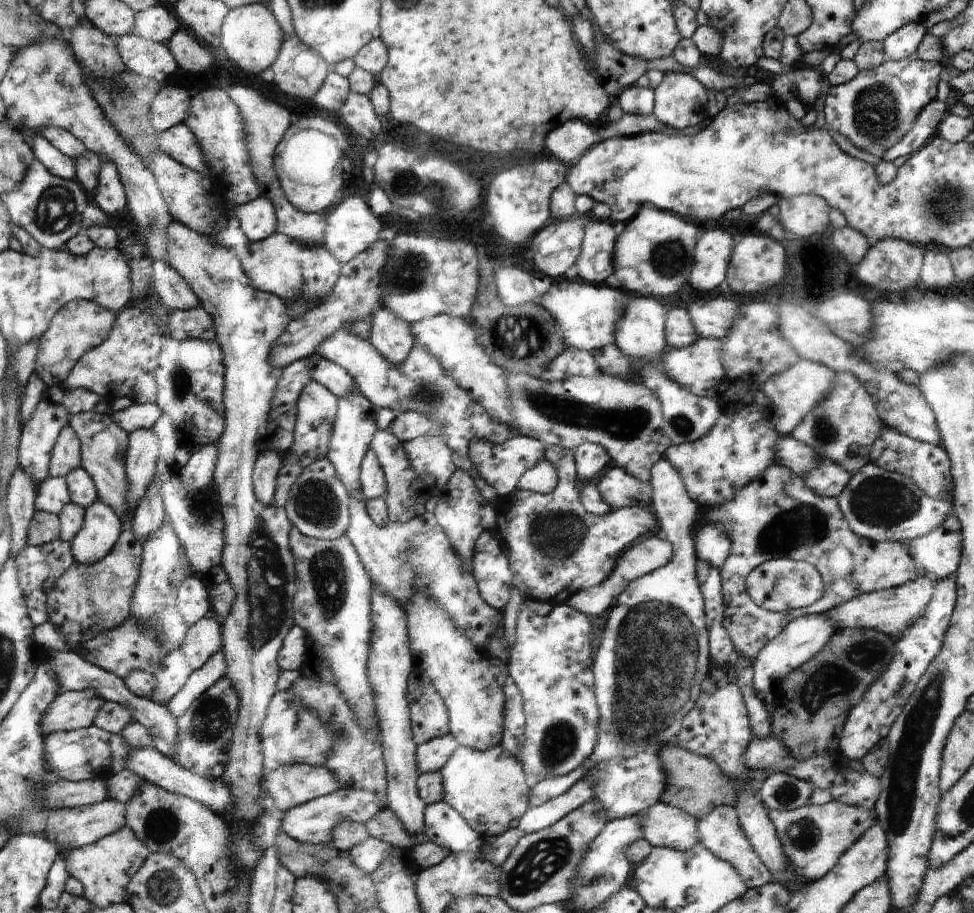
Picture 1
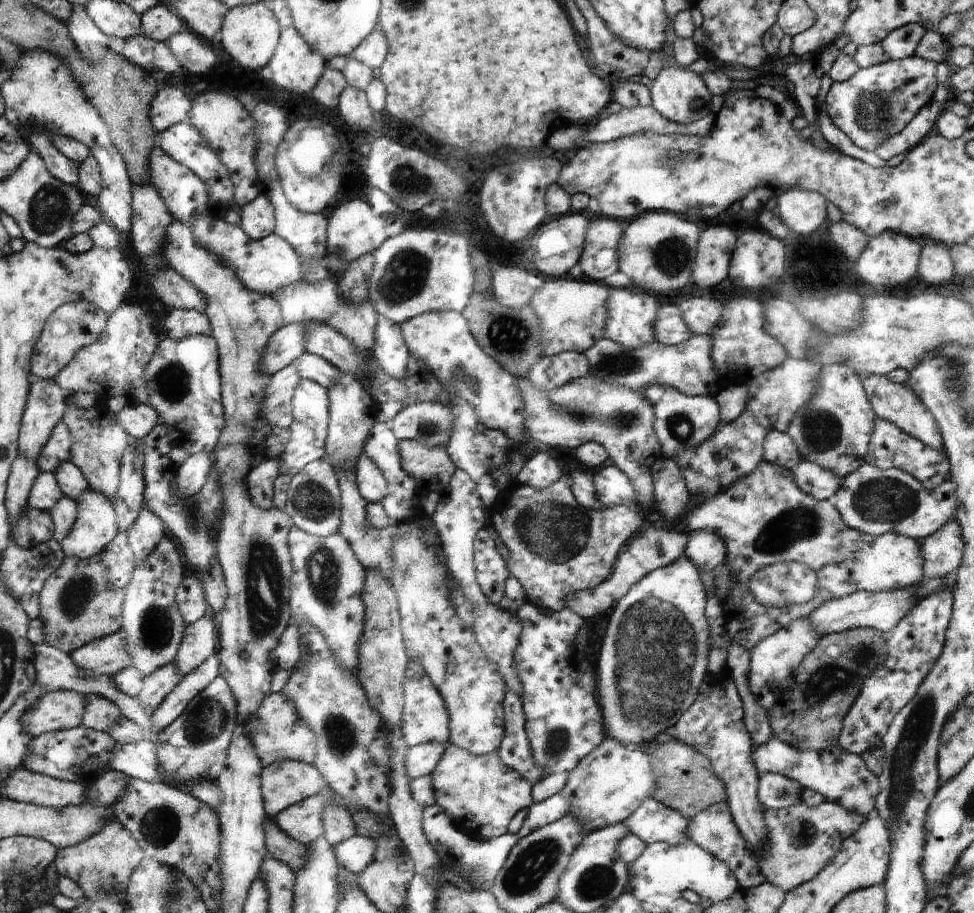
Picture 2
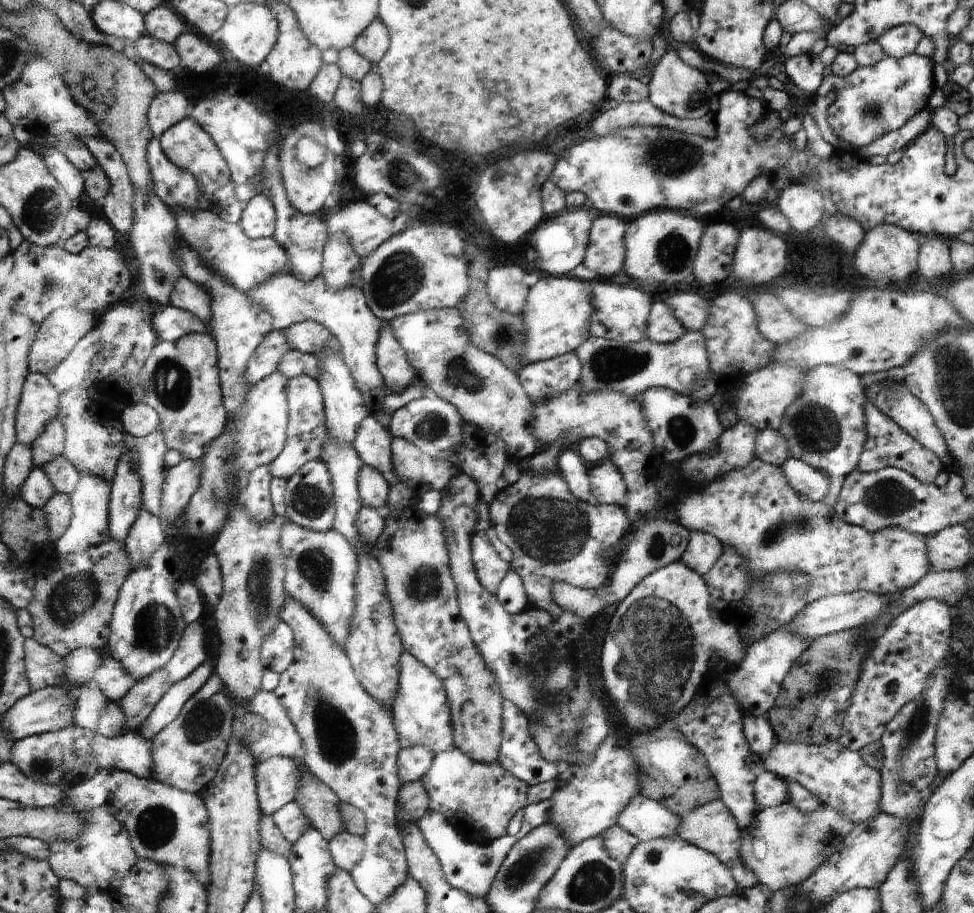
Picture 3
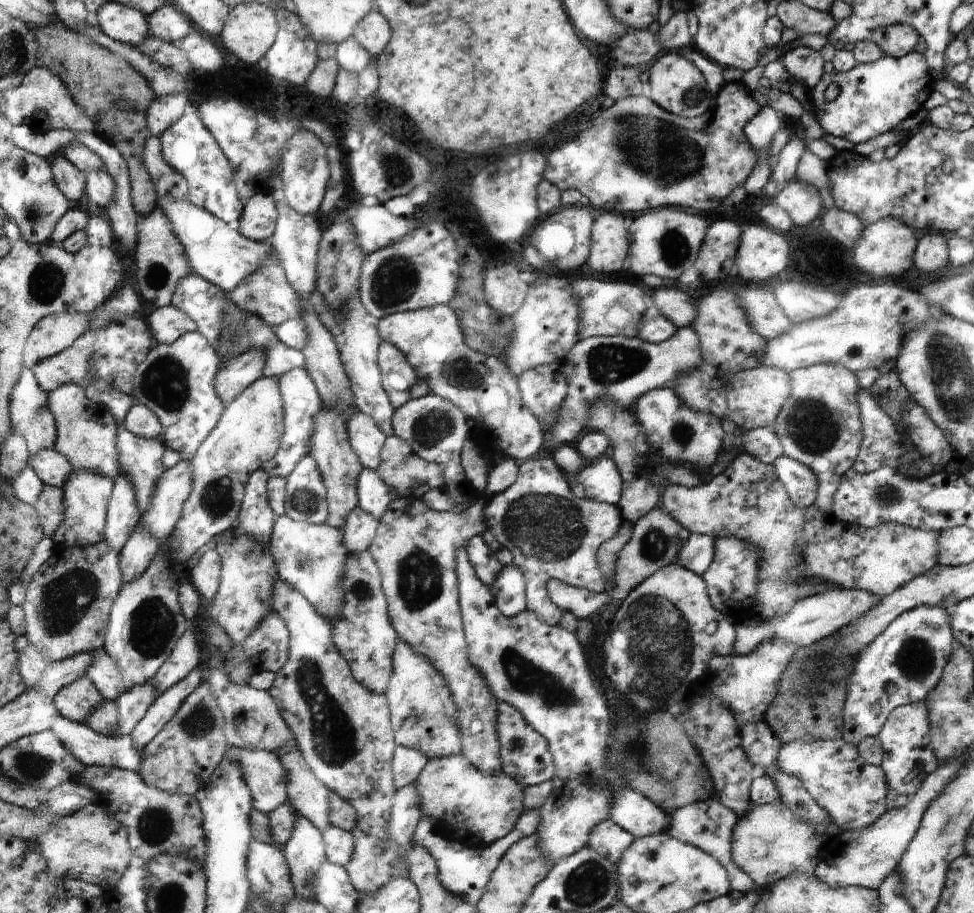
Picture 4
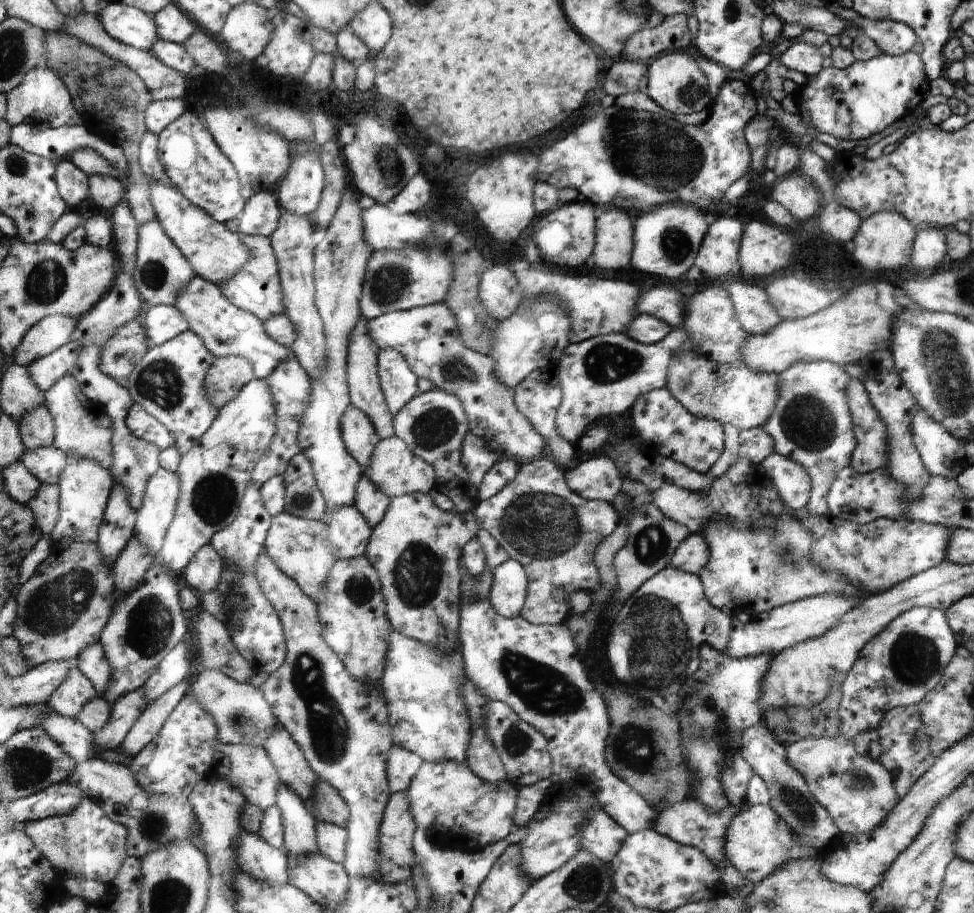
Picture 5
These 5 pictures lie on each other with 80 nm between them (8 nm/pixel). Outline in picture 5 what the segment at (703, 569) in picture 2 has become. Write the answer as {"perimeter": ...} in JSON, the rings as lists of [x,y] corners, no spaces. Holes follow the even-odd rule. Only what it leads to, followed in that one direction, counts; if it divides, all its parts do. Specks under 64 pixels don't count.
{"perimeter":[[[690,534],[678,545],[670,565],[681,571],[698,575],[709,562],[711,550],[702,534]]]}

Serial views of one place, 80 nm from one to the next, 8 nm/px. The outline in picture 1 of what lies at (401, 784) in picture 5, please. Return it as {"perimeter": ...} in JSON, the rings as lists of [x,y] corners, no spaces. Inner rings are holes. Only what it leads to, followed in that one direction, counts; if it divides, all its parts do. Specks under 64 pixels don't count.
{"perimeter":[[[450,732],[440,738],[419,744],[416,753],[419,774],[442,769],[446,761],[448,761],[458,749],[458,746],[460,746],[460,744],[458,744],[454,735]]]}

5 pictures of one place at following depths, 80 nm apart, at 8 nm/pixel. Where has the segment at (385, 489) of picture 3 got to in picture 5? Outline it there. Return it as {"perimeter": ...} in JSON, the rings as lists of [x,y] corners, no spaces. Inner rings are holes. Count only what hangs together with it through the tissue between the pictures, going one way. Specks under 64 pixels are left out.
{"perimeter":[[[362,476],[357,485],[354,506],[365,516],[373,528],[385,517],[390,507],[389,496],[368,477]]]}

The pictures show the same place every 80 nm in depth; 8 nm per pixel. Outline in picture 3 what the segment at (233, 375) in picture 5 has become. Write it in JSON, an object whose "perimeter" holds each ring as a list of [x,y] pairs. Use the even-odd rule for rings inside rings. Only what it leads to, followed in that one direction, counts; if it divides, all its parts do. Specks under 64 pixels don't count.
{"perimeter":[[[274,329],[266,336],[262,345],[255,351],[254,358],[247,365],[243,375],[245,383],[253,385],[260,379],[270,376],[277,370],[283,356],[292,349],[294,348],[288,340],[285,329]]]}

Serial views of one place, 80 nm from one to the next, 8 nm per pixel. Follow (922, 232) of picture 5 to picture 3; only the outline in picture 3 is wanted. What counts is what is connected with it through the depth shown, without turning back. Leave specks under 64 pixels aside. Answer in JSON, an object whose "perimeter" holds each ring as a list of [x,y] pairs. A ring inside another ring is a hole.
{"perimeter":[[[925,237],[918,254],[918,270],[928,280],[946,278],[952,272],[953,262],[950,262],[950,252],[944,240],[940,237]]]}

